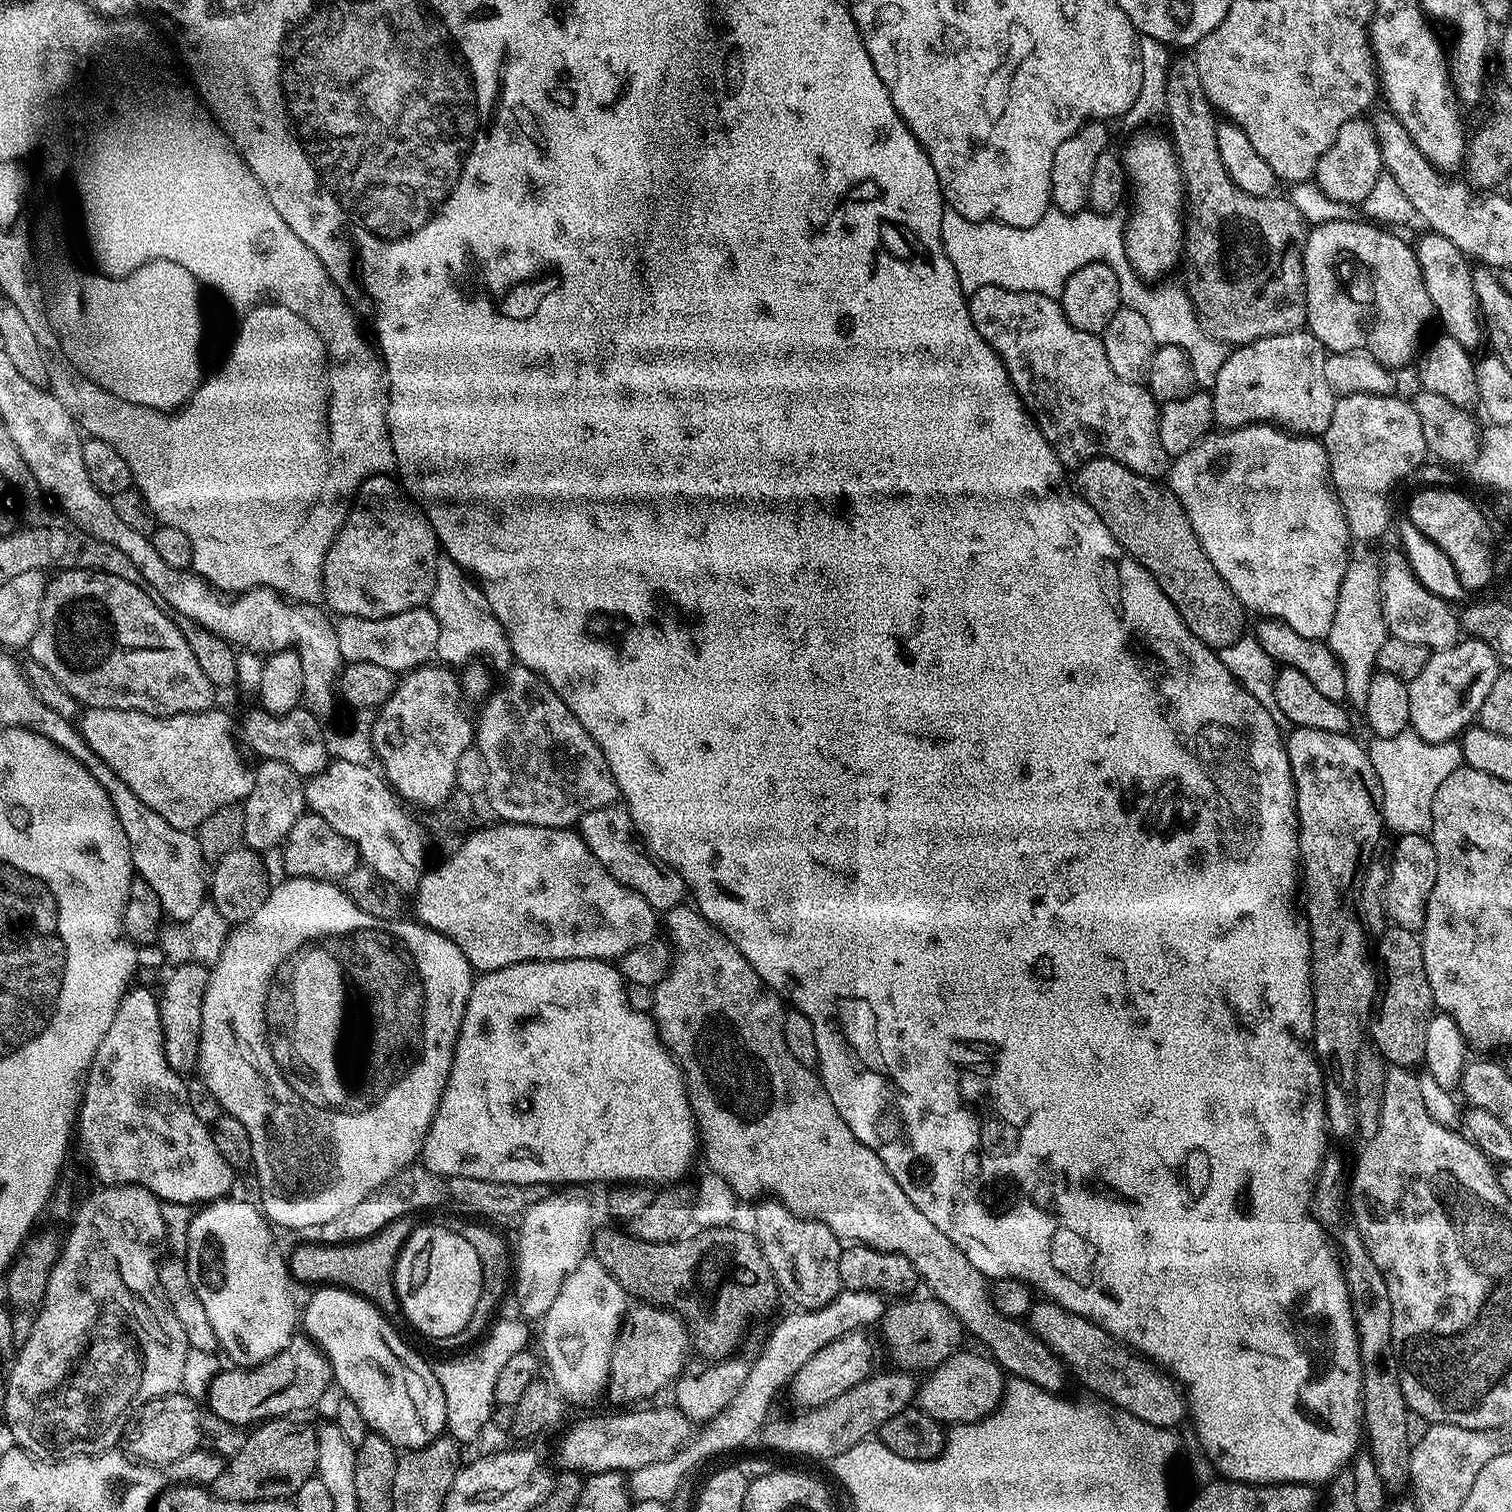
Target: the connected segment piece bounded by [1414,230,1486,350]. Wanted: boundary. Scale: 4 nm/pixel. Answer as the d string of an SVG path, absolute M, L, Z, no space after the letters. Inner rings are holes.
M1431 230L1425 233L1420 241L1415 241L1414 247L1418 266L1422 270L1422 278L1426 282L1426 292L1430 294L1438 320L1444 323L1443 331L1450 338L1454 338L1458 346L1476 350L1480 343L1482 345L1485 343L1486 333L1480 315L1480 300L1474 292L1473 265L1469 257L1454 246L1450 239Z

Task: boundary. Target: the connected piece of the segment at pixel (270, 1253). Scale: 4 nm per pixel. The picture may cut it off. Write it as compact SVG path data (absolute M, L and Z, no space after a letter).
M221 1198L213 1200L201 1207L199 1211L193 1215L189 1226L188 1249L186 1251L186 1263L189 1270L190 1282L196 1291L198 1299L202 1302L203 1309L210 1320L210 1325L214 1328L214 1334L217 1335L219 1347L224 1350L225 1354L233 1361L236 1366L255 1366L264 1363L274 1354L278 1354L284 1347L291 1342L294 1333L298 1328L298 1304L292 1301L293 1281L290 1279L290 1273L285 1257L280 1257L280 1252L276 1249L276 1244L272 1241L273 1229L270 1227L269 1221L262 1215L261 1209L255 1203L247 1204L244 1200L232 1200L233 1198Z

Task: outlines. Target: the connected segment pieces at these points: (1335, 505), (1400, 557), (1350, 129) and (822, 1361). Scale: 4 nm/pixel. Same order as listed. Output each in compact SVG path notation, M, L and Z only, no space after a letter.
M1247 424L1244 428L1213 430L1209 432L1208 435L1203 436L1203 438L1194 446L1190 446L1190 450L1186 450L1186 454L1175 457L1175 459L1171 461L1166 477L1166 484L1178 498L1178 502L1182 506L1186 518L1190 518L1190 526L1194 530L1194 534L1198 538L1202 550L1206 550L1206 558L1210 558L1210 562L1214 562L1214 570L1218 570L1218 574L1222 574L1226 586L1230 586L1230 590L1240 599L1240 603L1244 605L1249 613L1257 612L1255 614L1257 617L1271 618L1273 620L1286 622L1286 626L1290 626L1290 630L1298 630L1298 634L1302 634L1302 638L1314 638L1315 640L1324 640L1327 638L1330 634L1330 622L1334 622L1334 610L1336 609L1336 603L1338 602L1338 590L1342 586L1344 572L1350 563L1350 555L1348 556L1350 537L1348 535L1348 519L1344 516L1344 508L1340 505L1339 498L1336 497L1336 489L1333 488L1332 481L1328 474L1328 455L1326 454L1323 443L1321 443L1319 439L1310 436L1301 436L1299 434L1289 434L1285 432L1284 429L1275 427L1271 424Z
M1403 551L1392 552L1382 560L1380 587L1381 608L1391 635L1406 642L1418 642L1429 650L1451 648L1459 641L1462 629L1457 613L1452 612L1453 607L1446 600L1428 591L1417 579Z
M1357 118L1346 122L1342 130L1338 130L1334 142L1330 142L1326 154L1322 154L1316 167L1314 183L1322 194L1340 204L1360 206L1373 189L1383 167L1383 158L1374 128L1367 119Z
M859 1330L847 1333L845 1336L822 1347L800 1370L790 1383L792 1396L801 1404L801 1409L811 1410L838 1398L838 1394L846 1394L858 1382L867 1380L873 1375L876 1364L876 1344L866 1334Z

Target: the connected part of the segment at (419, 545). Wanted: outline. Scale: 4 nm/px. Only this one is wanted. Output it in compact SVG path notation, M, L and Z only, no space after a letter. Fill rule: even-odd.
M388 474L367 481L354 504L324 559L323 599L328 599L329 606L340 616L361 616L371 620L425 607L432 598L436 564L442 552L424 511L404 491L399 479Z

